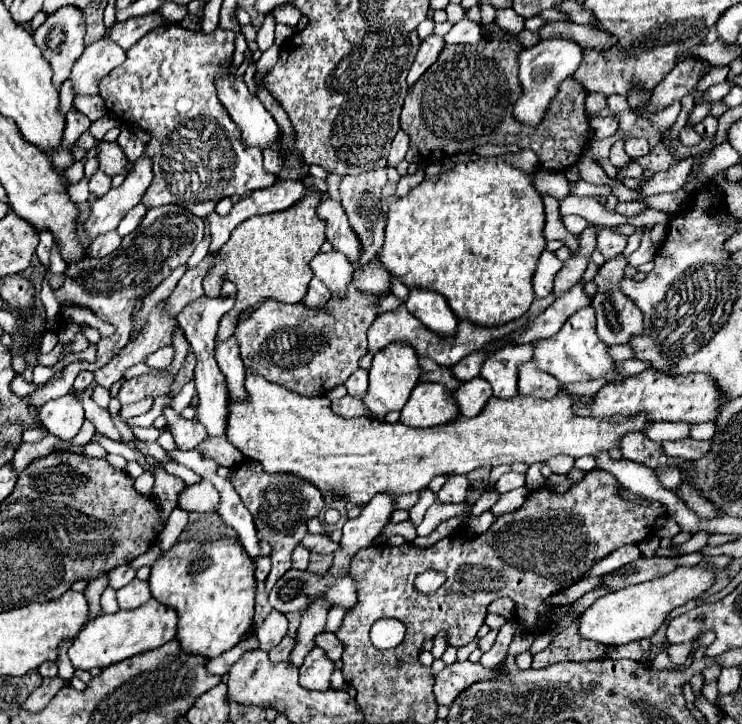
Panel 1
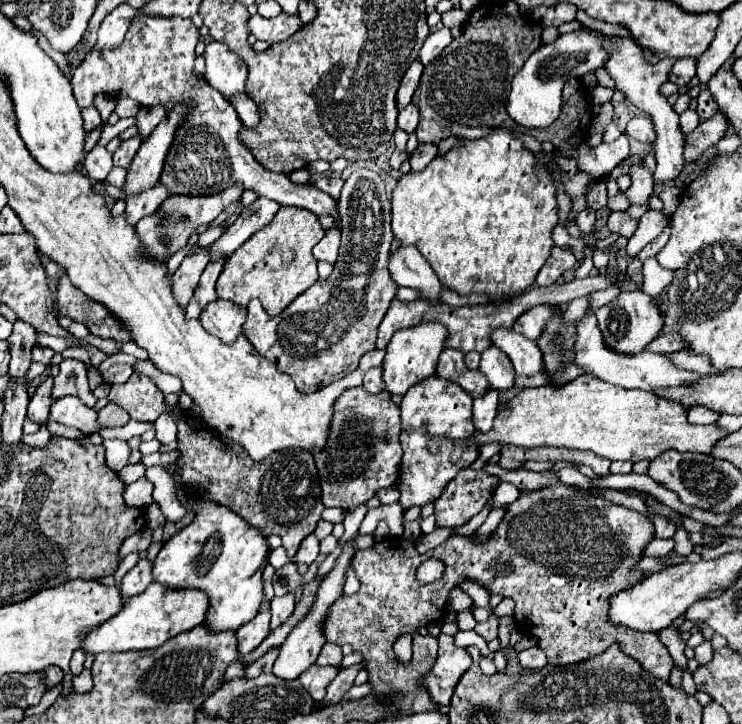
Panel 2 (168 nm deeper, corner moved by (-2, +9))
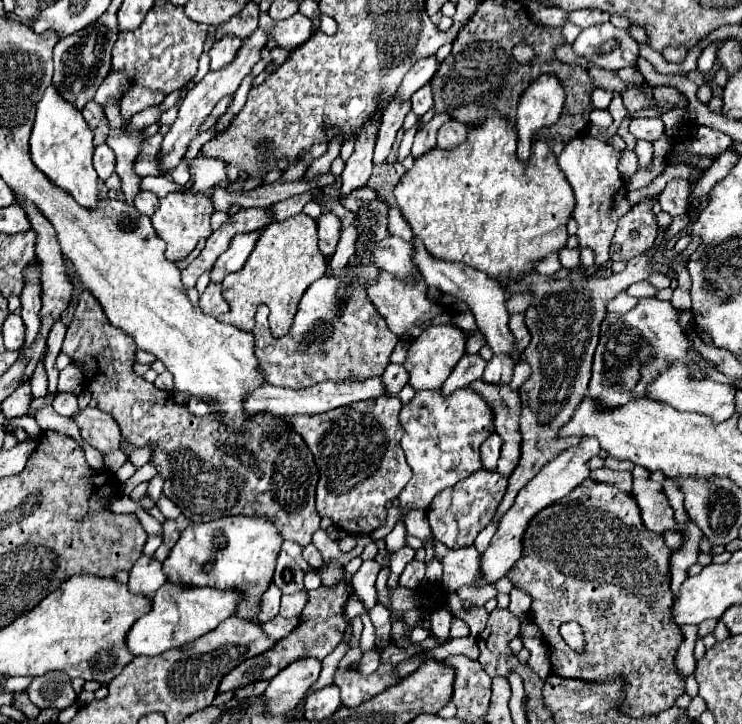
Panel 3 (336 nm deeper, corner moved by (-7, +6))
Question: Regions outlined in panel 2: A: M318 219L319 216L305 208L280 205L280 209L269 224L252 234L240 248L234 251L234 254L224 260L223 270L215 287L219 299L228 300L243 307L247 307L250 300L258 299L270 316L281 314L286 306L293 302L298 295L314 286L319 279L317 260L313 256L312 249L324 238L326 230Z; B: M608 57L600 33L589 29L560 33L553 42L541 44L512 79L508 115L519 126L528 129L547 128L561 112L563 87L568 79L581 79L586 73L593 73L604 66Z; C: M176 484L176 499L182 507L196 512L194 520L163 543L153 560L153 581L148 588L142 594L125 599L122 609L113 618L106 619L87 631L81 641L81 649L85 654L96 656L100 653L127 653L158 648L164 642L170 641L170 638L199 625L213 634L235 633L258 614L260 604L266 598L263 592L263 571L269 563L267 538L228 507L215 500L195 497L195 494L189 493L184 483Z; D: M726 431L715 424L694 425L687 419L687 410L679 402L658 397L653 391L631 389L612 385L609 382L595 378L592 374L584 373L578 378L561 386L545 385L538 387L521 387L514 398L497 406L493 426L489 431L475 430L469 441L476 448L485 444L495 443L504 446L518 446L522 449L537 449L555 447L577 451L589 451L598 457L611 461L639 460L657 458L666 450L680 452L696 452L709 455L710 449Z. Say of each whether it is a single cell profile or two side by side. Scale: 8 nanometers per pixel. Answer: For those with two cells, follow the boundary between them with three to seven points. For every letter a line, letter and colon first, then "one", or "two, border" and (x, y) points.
A: one
B: one
C: two, border (153, 581), (158, 581), (168, 587), (198, 589), (207, 600), (201, 624)
D: one

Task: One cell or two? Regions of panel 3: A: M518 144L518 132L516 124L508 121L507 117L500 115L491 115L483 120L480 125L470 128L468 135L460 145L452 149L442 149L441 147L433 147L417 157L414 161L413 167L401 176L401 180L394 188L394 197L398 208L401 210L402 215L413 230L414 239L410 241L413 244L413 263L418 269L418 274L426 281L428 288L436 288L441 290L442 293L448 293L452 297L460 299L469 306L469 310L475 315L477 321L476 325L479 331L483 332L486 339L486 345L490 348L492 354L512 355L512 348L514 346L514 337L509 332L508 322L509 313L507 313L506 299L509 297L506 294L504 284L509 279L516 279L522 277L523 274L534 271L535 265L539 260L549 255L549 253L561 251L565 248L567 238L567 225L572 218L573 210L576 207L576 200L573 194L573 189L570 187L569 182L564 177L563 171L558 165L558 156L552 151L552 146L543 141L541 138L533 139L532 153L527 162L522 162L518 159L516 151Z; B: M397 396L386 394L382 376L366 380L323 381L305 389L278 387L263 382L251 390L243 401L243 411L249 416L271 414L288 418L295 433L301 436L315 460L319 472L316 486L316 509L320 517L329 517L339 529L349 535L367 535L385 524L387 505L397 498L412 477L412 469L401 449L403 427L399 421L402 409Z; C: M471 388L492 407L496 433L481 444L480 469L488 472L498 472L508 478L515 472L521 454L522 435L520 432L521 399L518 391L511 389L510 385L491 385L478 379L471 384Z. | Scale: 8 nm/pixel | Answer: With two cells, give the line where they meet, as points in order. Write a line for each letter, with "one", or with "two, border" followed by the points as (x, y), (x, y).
A: two, border (414, 238), (419, 238), (426, 250), (437, 258), (463, 262), (485, 272), (503, 284)
B: two, border (386, 394), (338, 406), (319, 414), (296, 414), (288, 418)
C: two, border (496, 431), (496, 435), (501, 441), (496, 471)

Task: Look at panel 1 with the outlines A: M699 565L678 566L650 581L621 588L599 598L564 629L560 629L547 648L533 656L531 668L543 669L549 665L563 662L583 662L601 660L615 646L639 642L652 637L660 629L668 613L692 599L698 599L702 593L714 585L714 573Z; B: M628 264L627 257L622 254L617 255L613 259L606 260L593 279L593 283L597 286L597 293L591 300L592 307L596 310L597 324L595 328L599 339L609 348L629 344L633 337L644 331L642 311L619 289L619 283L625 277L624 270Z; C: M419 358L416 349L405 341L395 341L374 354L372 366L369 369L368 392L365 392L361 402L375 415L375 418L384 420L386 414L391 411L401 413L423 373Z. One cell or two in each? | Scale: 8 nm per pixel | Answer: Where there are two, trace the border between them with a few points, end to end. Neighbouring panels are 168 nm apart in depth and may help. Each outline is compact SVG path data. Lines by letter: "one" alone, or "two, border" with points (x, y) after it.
A: two, border (579, 616), (577, 629), (580, 634), (593, 641), (614, 646)
B: one
C: one

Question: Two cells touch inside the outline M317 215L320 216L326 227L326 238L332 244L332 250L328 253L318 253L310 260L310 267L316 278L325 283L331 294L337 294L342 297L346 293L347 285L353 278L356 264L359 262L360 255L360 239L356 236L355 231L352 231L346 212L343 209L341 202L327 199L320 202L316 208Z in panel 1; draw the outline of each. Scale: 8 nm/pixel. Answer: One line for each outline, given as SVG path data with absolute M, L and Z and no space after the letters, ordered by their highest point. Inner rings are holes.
M329 198L320 202L316 212L325 224L325 235L333 249L346 255L349 261L356 265L359 262L360 239L355 231L352 231L341 202Z
M333 248L328 253L318 253L310 260L310 267L316 278L325 283L331 294L342 297L347 285L353 278L356 265L349 261L346 255Z

